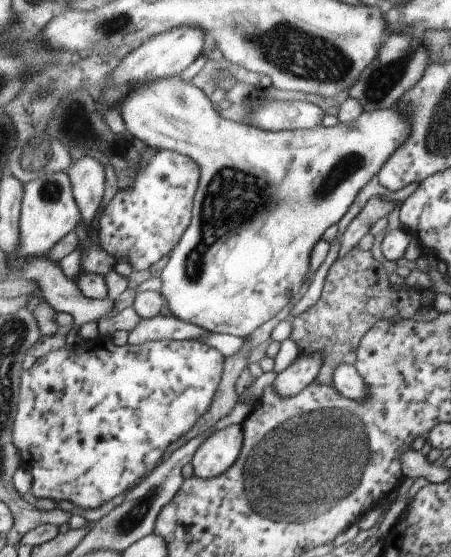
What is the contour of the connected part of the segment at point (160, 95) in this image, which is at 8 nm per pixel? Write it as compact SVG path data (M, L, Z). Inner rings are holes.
M180 75L159 78L136 85L135 89L130 89L121 100L119 108L120 116L122 116L128 132L134 138L142 140L148 147L155 146L156 149L171 149L177 153L189 156L199 168L199 185L193 200L191 223L184 230L184 234L180 237L178 244L169 252L170 259L166 263L165 268L162 269L162 274L160 274L162 280L161 294L167 300L171 313L183 321L203 327L210 333L225 333L244 340L258 327L262 326L264 322L274 318L292 300L298 300L304 279L307 274L310 274L311 253L316 244L322 239L324 232L344 217L344 214L348 212L350 206L354 203L356 196L361 192L361 189L374 176L377 176L377 173L392 157L392 154L395 154L395 150L400 149L400 146L407 142L408 136L412 131L409 114L399 109L396 105L388 109L364 111L359 118L356 118L356 121L353 121L348 126L339 123L328 128L319 125L314 129L268 131L248 123L235 122L223 118L212 107L210 97L206 96L192 81L183 80ZM244 186L246 186L246 194L250 192L250 204L252 204L252 198L254 198L254 206L252 206L252 210L248 208L248 214L246 214L246 224L244 224L244 220L240 220L240 214L244 210ZM228 200L230 200L230 216L234 214L232 220L238 218L238 220L234 220L230 224L228 224Z

